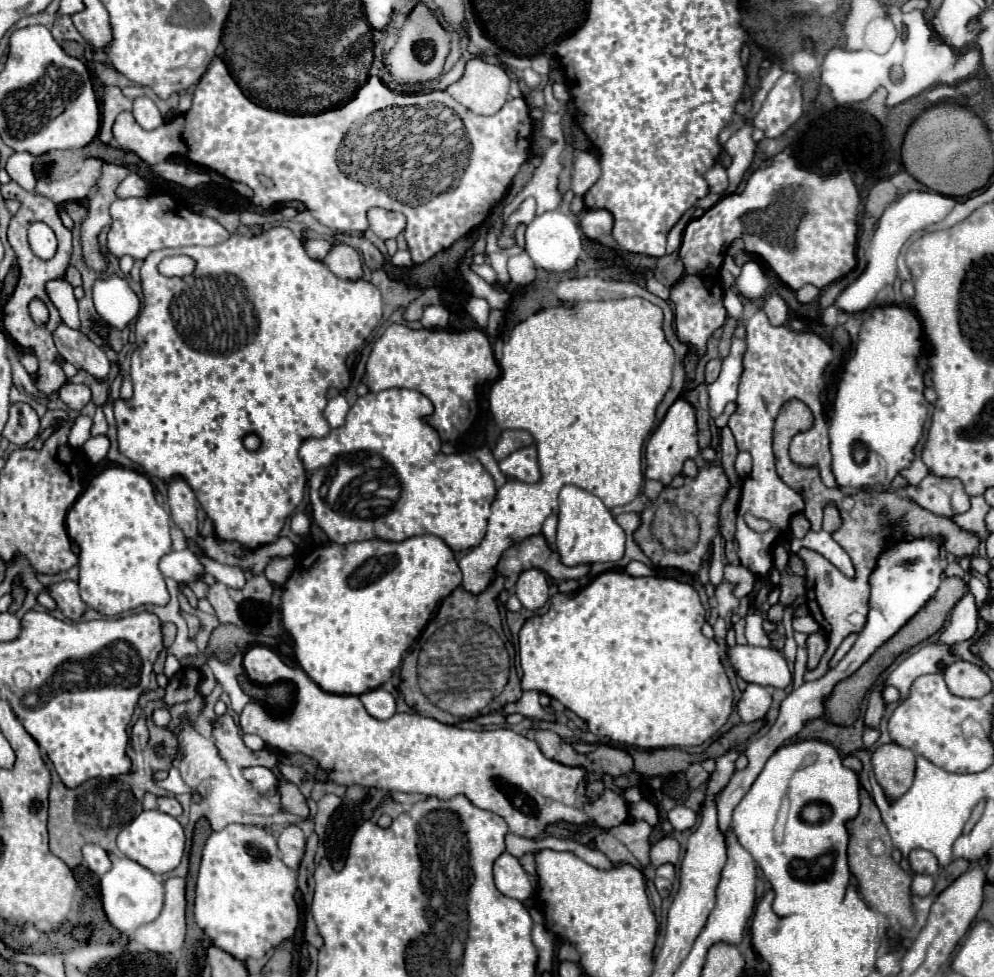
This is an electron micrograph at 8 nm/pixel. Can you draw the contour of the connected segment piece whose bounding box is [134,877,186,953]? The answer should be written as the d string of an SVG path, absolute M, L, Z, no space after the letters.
M170 877L164 883L166 901L162 913L134 933L134 939L154 953L174 953L184 945L186 935L186 881Z

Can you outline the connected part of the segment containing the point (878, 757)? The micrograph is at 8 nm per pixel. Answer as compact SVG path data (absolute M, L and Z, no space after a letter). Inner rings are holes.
M896 743L882 745L874 751L874 775L890 803L910 789L910 783L914 779L914 759L916 755L910 749L898 747Z

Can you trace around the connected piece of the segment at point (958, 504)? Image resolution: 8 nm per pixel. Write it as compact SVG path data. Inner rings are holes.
M932 473L924 477L920 485L908 485L906 493L920 507L942 517L964 513L970 507L968 495L964 493L964 487L958 479L936 477Z

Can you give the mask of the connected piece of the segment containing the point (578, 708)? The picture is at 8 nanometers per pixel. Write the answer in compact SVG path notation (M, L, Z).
M610 570L594 577L584 589L580 589L574 597L568 597L564 593L556 593L552 597L552 605L544 615L536 615L524 621L518 639L520 639L520 667L522 667L522 689L524 691L542 691L554 699L558 699L564 707L574 711L580 719L586 721L588 731L598 737L608 737L614 743L626 743L636 745L642 749L660 749L660 747L692 747L702 745L706 739L710 739L714 733L720 731L720 727L728 721L734 705L732 687L726 677L726 671L720 661L718 643L714 639L708 639L702 635L702 625L706 611L698 599L698 593L692 585L676 579L664 579L664 577L632 577L624 570Z

